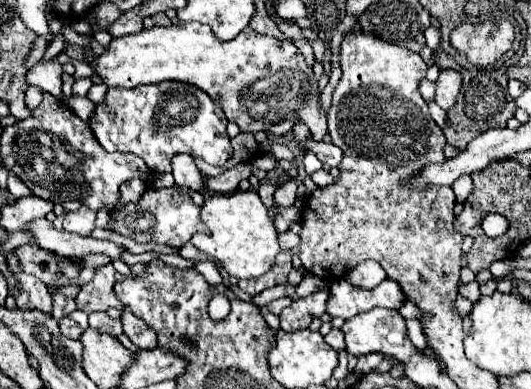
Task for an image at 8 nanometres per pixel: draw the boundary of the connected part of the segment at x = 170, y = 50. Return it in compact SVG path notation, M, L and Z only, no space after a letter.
M180 23L172 27L142 29L136 35L112 39L106 51L96 59L94 71L108 87L136 87L160 81L186 81L206 91L216 101L226 119L234 121L240 131L266 131L284 137L302 121L314 141L328 135L326 115L320 111L320 95L312 93L314 71L304 55L290 41L260 35L244 29L232 41L218 41L208 25Z

